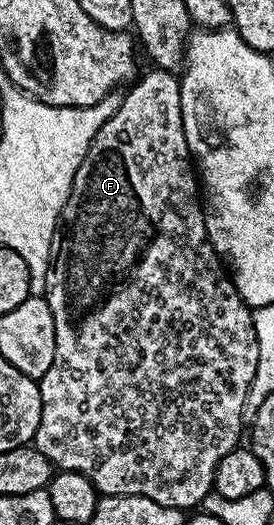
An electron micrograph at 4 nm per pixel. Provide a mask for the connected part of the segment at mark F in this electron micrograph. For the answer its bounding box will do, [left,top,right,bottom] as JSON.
[34,70,258,509]

